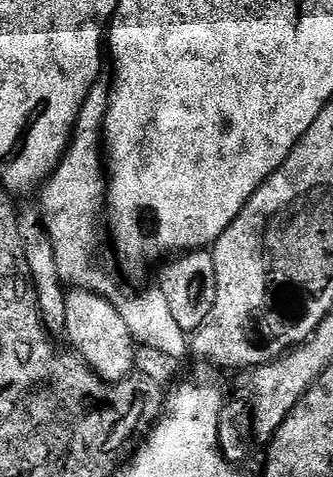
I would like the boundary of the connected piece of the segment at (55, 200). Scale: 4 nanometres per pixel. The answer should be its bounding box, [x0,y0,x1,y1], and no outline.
[39,89,109,285]

